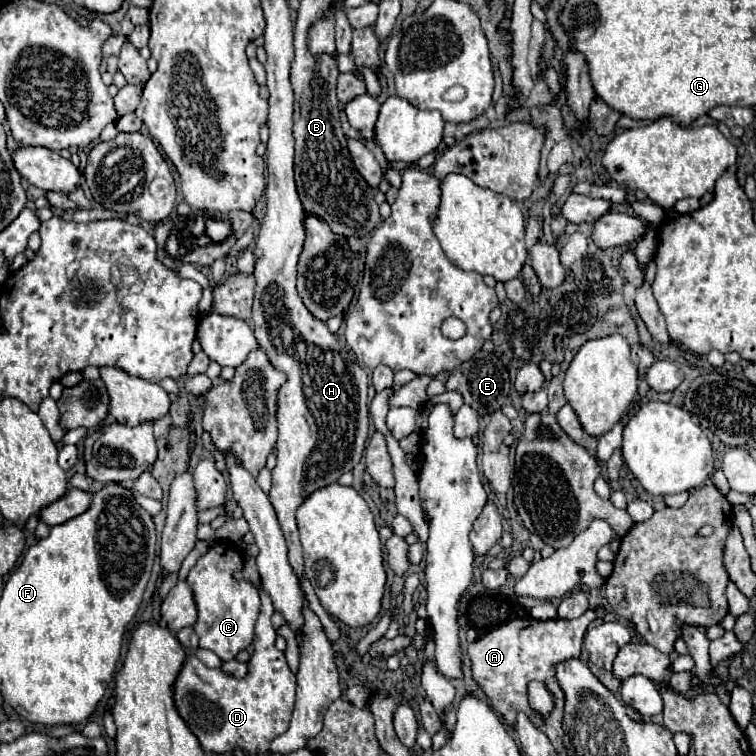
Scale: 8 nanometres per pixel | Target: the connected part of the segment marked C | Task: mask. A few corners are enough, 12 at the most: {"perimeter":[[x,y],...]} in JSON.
{"perimeter":[[217,543],[187,575],[199,647],[221,661],[253,641],[259,591]]}

